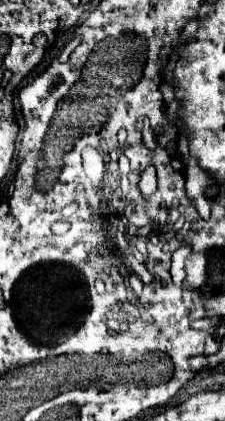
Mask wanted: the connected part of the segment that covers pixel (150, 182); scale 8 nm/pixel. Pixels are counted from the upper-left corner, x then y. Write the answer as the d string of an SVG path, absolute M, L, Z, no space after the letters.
M149 167L139 181L139 191L143 193L143 197L149 197L153 193L153 187L155 187L155 169Z

